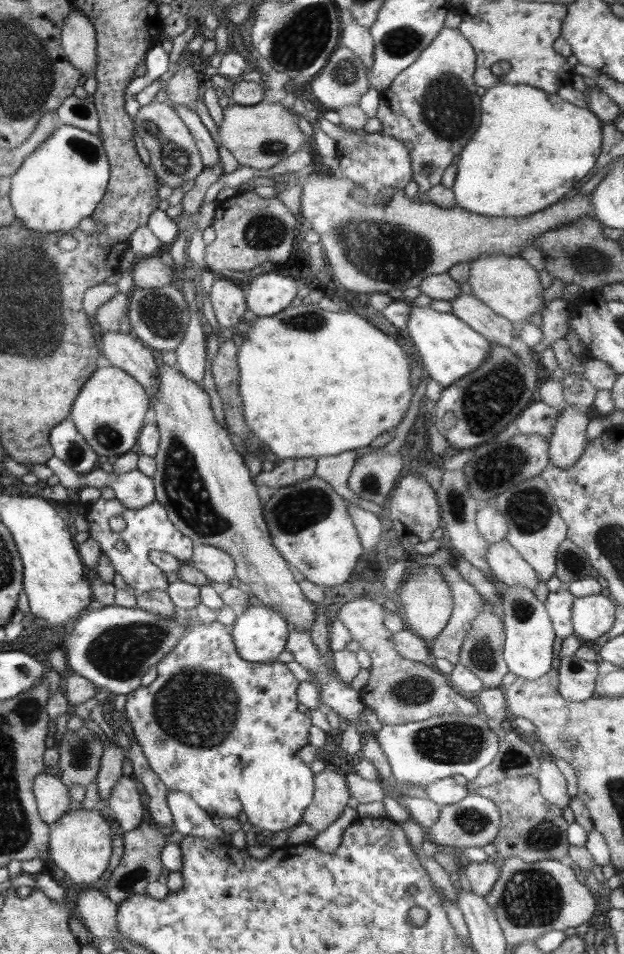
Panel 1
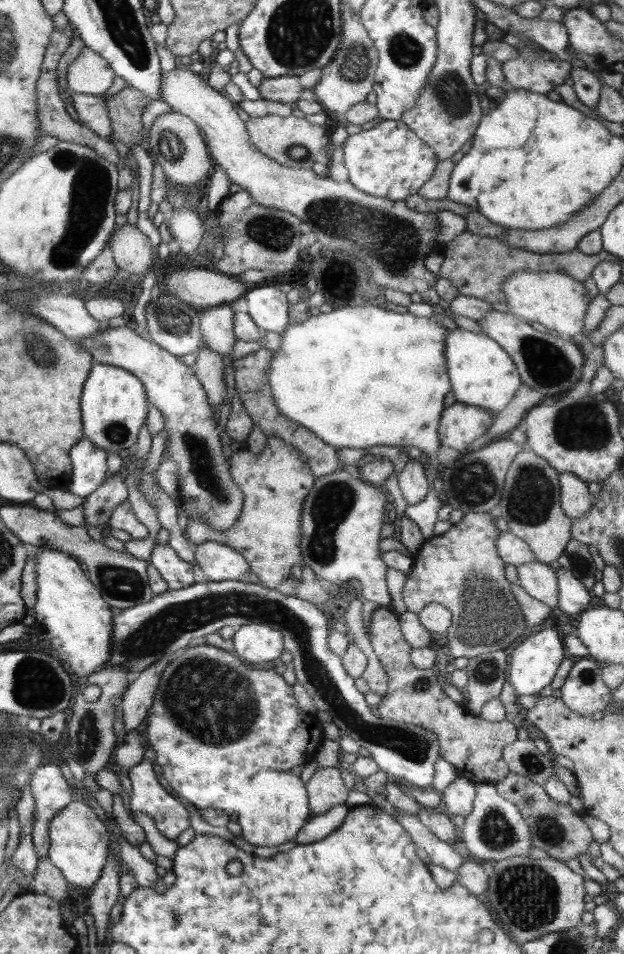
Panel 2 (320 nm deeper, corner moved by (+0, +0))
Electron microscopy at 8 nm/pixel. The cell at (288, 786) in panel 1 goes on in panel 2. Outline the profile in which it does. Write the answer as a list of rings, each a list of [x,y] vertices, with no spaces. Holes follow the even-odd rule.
[[[262,768],[250,780],[250,784],[242,786],[246,804],[237,812],[237,824],[242,838],[256,847],[278,846],[295,840],[300,829],[309,820],[308,816],[312,816],[305,782],[293,774],[292,768],[288,772]]]

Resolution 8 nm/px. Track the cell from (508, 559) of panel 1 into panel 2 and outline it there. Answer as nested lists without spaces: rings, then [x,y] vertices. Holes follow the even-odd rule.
[[[532,561],[520,564],[516,570],[518,570],[518,582],[525,592],[546,604],[551,610],[558,608],[556,572],[549,565]]]

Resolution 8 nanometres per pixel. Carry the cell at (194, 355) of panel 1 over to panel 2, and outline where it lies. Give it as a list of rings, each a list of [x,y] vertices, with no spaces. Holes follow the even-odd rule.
[[[230,304],[206,308],[200,319],[201,339],[204,348],[232,359],[232,349],[237,338],[233,331],[234,310]]]

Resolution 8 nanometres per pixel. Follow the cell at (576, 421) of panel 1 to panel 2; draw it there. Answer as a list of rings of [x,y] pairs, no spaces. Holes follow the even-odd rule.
[[[560,472],[561,509],[573,520],[587,515],[593,505],[594,497],[588,485],[571,472]]]

